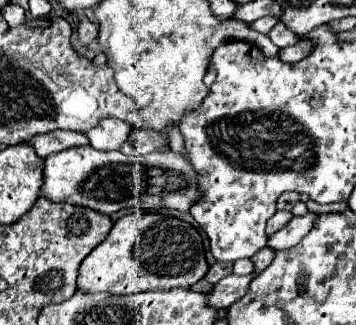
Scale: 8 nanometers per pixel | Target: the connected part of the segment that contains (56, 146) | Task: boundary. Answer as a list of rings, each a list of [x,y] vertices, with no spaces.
[[[51,131],[51,133],[43,133],[39,137],[33,137],[29,143],[37,151],[37,155],[45,159],[51,153],[59,153],[63,149],[87,145],[89,141],[87,141],[87,137],[83,133],[75,133],[75,131]]]

